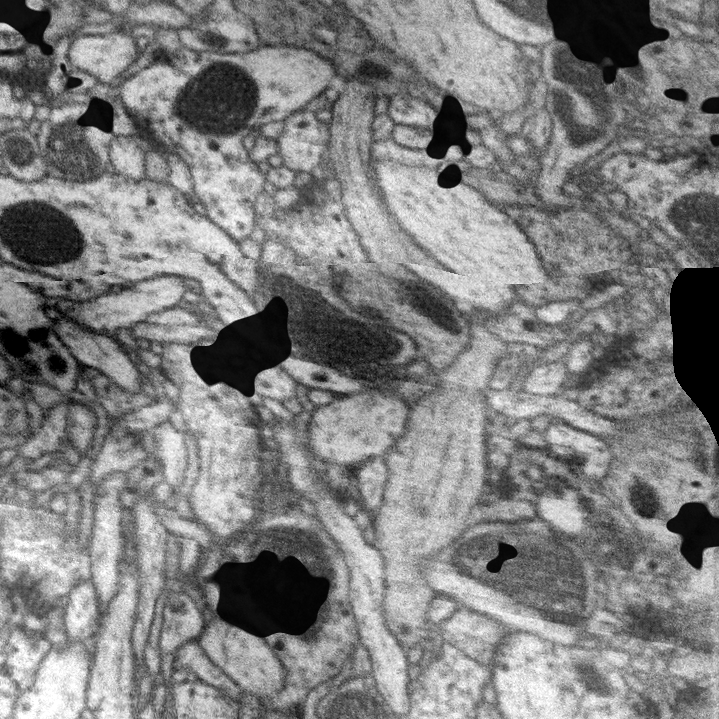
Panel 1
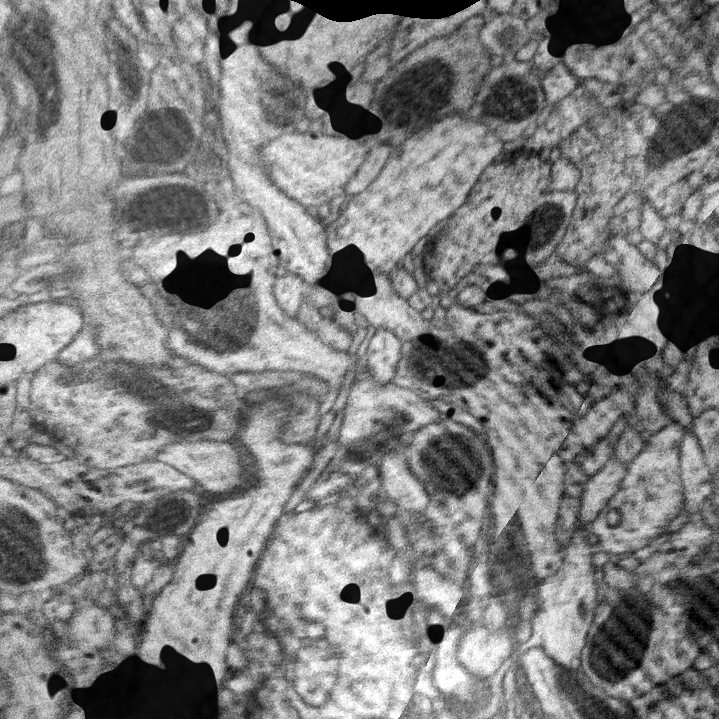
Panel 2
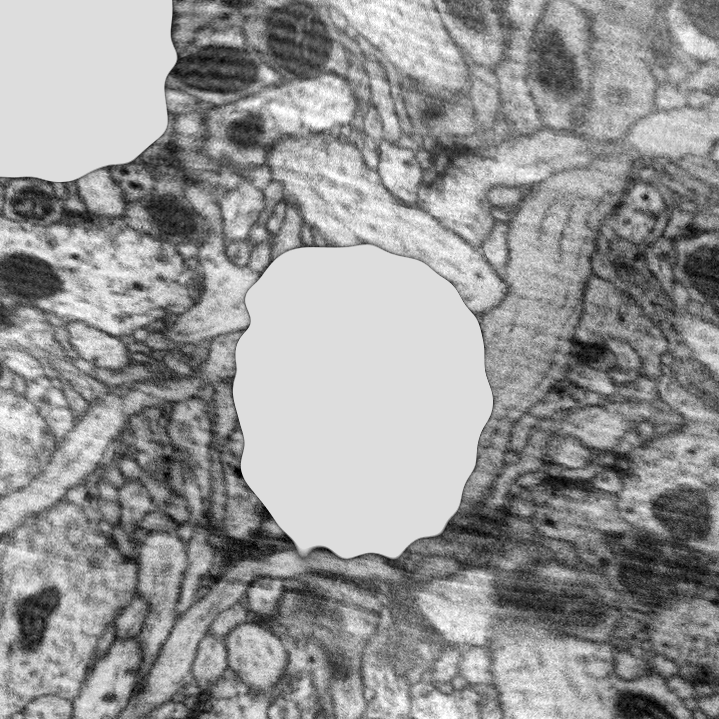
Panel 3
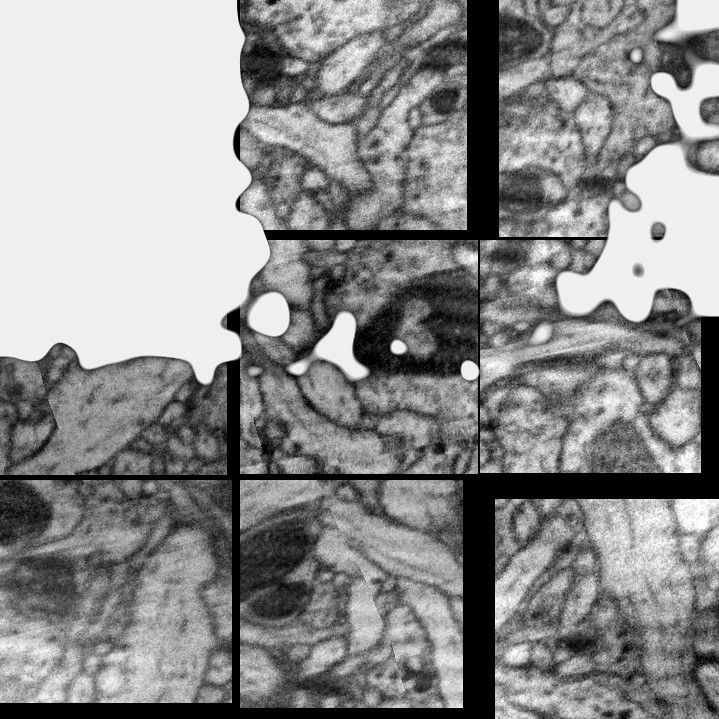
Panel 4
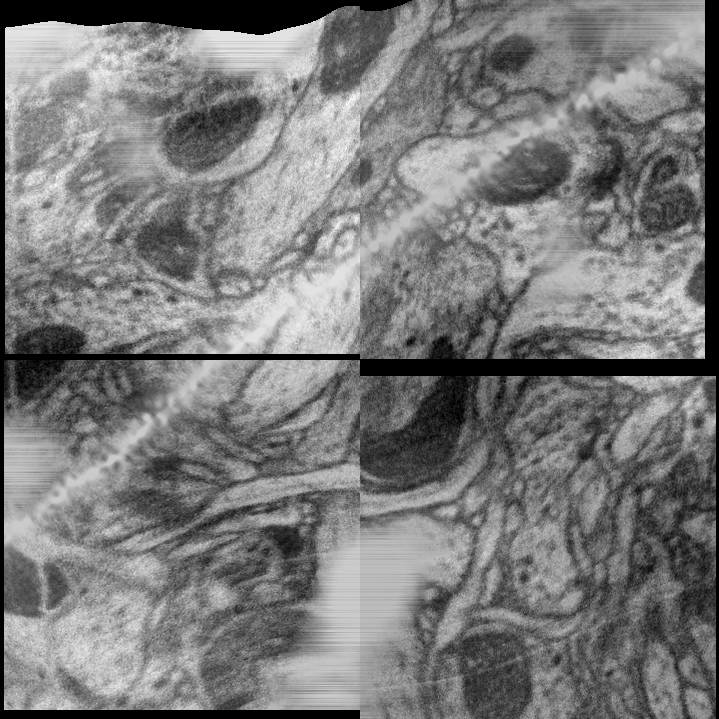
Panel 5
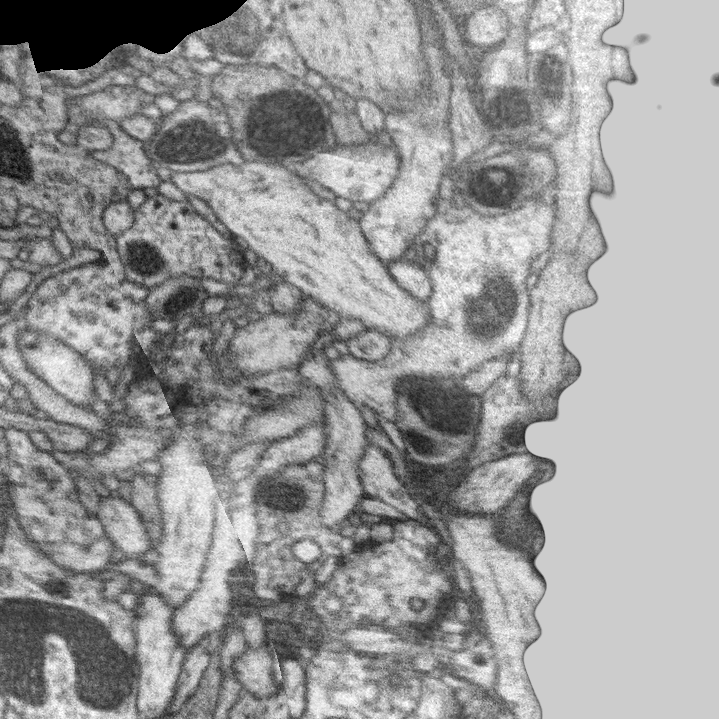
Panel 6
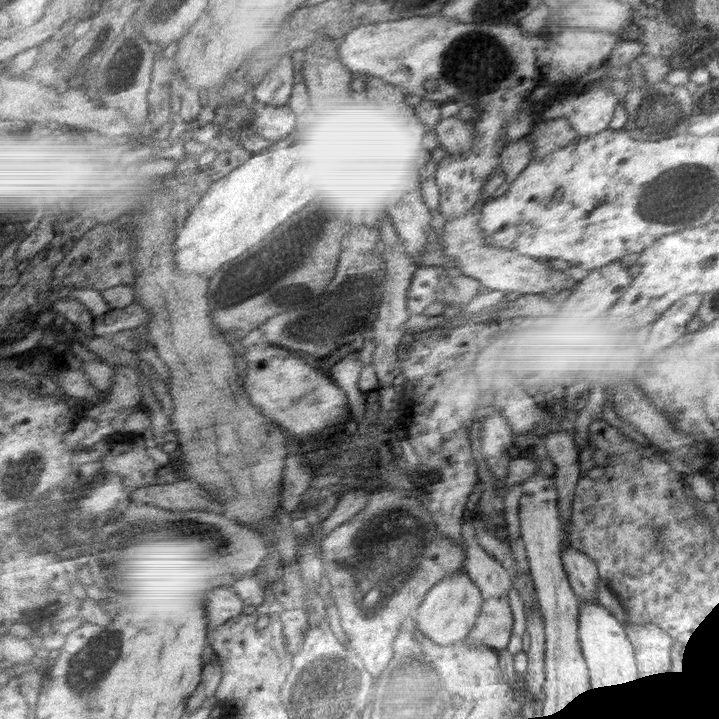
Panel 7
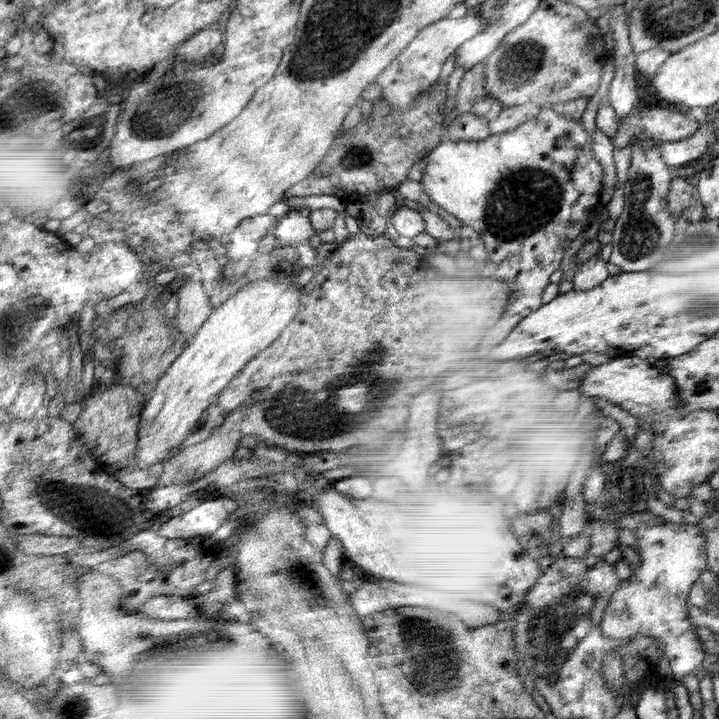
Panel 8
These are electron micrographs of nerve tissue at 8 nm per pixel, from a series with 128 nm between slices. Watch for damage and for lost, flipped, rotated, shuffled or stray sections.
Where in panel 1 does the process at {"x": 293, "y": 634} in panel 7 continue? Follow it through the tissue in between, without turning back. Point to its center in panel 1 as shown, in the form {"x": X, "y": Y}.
{"x": 388, "y": 666}

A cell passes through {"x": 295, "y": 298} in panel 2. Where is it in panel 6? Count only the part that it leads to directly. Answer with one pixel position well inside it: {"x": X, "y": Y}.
{"x": 410, "y": 278}

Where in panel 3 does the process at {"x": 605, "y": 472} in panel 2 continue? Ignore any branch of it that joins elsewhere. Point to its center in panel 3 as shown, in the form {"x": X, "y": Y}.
{"x": 133, "y": 502}

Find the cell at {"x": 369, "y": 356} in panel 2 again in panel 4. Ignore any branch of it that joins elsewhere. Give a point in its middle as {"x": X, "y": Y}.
{"x": 369, "y": 611}

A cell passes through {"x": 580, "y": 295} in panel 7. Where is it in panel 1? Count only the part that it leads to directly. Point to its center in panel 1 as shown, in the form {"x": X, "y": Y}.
{"x": 96, "y": 351}

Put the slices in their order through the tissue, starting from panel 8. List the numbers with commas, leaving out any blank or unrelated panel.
8, 5, 1, 7, 3, 4, 6, 2

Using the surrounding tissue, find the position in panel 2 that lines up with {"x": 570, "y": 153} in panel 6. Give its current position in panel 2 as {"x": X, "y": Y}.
{"x": 110, "y": 184}

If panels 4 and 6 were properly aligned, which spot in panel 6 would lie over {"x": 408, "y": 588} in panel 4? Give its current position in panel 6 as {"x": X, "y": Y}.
{"x": 290, "y": 451}

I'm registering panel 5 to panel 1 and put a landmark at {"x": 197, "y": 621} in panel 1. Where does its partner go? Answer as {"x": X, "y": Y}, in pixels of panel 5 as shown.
{"x": 584, "y": 717}

